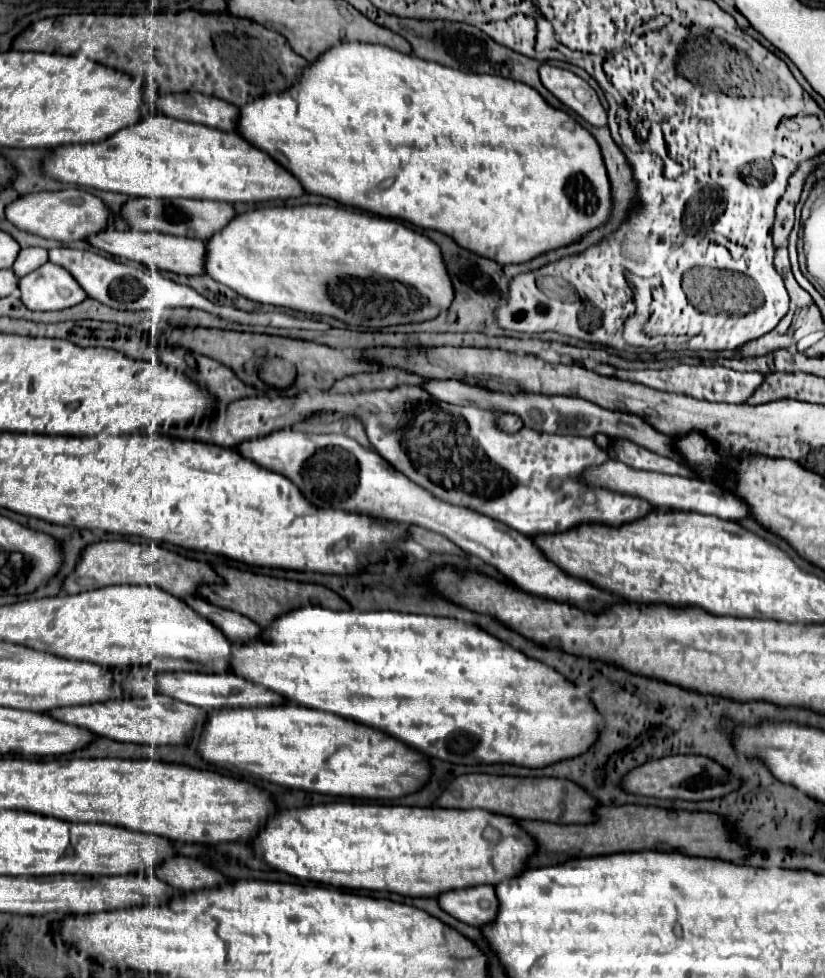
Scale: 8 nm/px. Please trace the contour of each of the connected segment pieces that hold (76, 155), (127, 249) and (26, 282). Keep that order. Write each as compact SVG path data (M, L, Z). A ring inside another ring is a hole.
M163 114L149 116L131 128L123 128L99 144L55 148L51 158L43 162L43 174L61 182L127 196L207 198L229 204L287 200L305 194L299 180L293 178L287 168L251 146L243 136L189 124Z
M105 230L97 236L89 238L89 244L97 246L99 250L109 252L111 256L131 260L131 262L141 262L147 264L149 268L165 270L165 272L175 272L183 276L199 276L207 274L205 272L205 242L195 240L195 238L181 238L181 236L169 236L161 232L119 232L119 230Z
M51 262L19 280L21 300L29 310L65 310L81 304L87 294L73 276Z

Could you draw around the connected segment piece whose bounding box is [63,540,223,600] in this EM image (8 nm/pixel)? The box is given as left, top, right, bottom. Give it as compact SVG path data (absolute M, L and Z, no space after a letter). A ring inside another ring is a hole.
M115 540L115 542L97 542L87 546L83 550L79 566L67 578L63 588L67 594L79 594L79 592L97 590L103 586L113 586L113 584L149 584L149 586L155 584L165 592L183 600L189 596L197 596L199 586L223 584L223 580L207 562L185 558L157 544L131 544L125 540Z

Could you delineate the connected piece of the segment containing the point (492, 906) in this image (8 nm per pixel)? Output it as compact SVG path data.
M473 886L443 892L439 896L439 904L453 918L481 928L481 924L491 924L495 920L499 900L493 886Z

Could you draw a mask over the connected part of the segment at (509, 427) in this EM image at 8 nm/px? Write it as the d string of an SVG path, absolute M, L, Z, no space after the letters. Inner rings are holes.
M495 412L495 416L499 418L499 428L503 432L519 432L523 428L523 422L521 422L521 418L517 414L511 414L511 412L499 414L499 412Z

